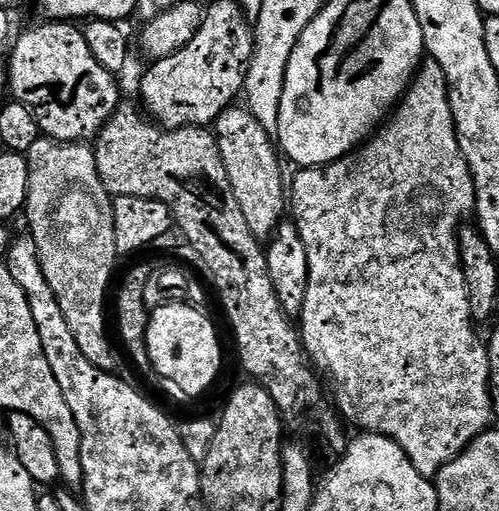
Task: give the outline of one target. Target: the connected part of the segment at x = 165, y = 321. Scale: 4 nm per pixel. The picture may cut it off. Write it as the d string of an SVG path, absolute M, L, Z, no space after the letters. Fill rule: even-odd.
M165 304L162 308L152 309L149 318L149 329L147 330L147 350L149 351L149 357L153 363L153 372L156 375L161 375L163 379L170 380L179 391L185 396L201 396L213 383L217 380L217 375L221 372L221 340L217 337L217 328L211 321L205 317L206 313L200 308L192 308L190 304Z

